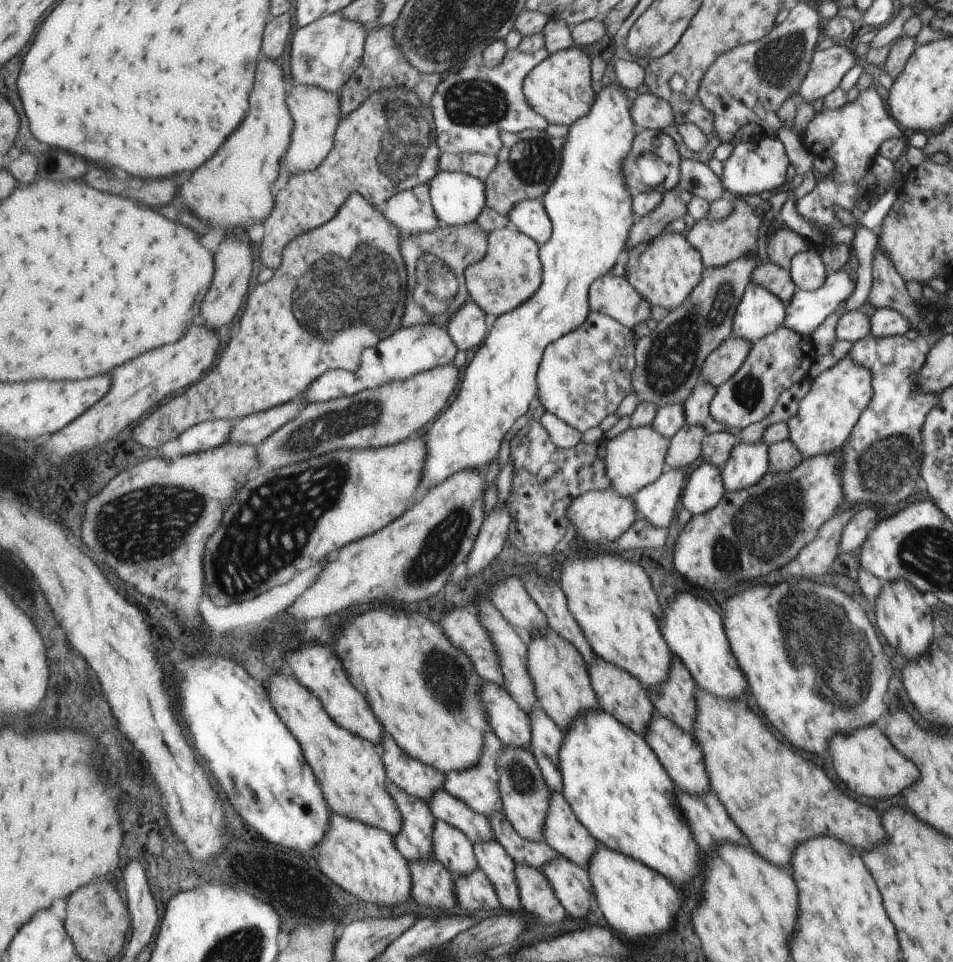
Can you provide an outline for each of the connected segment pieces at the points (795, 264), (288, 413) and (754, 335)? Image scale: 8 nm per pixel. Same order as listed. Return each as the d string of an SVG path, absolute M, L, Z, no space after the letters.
M805 249L790 260L788 268L792 281L801 291L812 291L823 284L826 272L820 257L814 249Z
M301 395L269 410L246 415L243 419L237 420L229 441L259 447L274 432L297 418L297 415L308 406L306 396Z
M749 282L736 309L732 336L743 337L750 344L767 337L785 322L786 310L783 303L769 289Z

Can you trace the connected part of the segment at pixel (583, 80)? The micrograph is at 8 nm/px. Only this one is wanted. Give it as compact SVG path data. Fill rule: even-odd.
M575 46L567 47L555 54L549 55L539 66L536 66L524 82L524 93L528 98L529 104L543 118L548 119L549 124L565 124L565 126L573 125L581 116L585 116L594 104L593 90L591 90L591 82L589 82L589 58Z

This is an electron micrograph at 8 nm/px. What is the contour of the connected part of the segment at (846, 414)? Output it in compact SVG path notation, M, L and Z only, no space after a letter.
M849 355L838 357L838 361L809 380L807 394L799 401L797 414L784 420L788 438L802 458L818 454L829 454L841 448L850 437L850 432L863 409L869 404L872 389L872 372Z

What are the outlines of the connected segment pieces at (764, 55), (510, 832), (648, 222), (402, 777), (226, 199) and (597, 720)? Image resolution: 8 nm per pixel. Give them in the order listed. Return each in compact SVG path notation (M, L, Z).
M797 3L789 8L789 12L782 23L773 26L764 38L743 43L730 48L717 56L707 72L700 78L696 94L699 101L712 113L712 125L719 144L739 145L746 142L760 141L762 138L775 136L783 122L777 117L777 109L784 100L797 94L804 82L806 73L810 70L809 60L815 50L819 38L819 16L807 4Z
M503 811L494 812L489 819L495 838L515 859L517 865L531 865L542 870L546 862L559 856L546 840L532 841L522 837Z
M678 186L665 191L661 202L632 226L628 242L630 248L640 242L651 240L664 232L672 221L682 219L692 196L689 191L681 190Z
M385 732L380 749L389 782L393 781L417 798L425 799L428 804L432 792L444 788L445 774L408 755L391 734Z
M263 58L261 74L257 74L257 90L253 90L253 98L251 98L249 118L245 118L245 122L241 124L241 130L237 130L237 134L233 134L233 138L229 138L229 142L225 142L225 150L221 150L221 154L217 154L217 158L211 158L205 166L201 166L201 170L197 170L191 176L191 180L187 180L181 188L181 194L187 202L187 206L199 218L211 222L213 226L231 226L229 230L235 230L237 226L245 228L252 220L255 222L262 218L265 221L269 218L276 202L271 194L271 186L279 178L281 160L285 158L292 145L292 134L296 128L296 120L293 118L287 102L289 94L285 90L285 86L287 84L285 84L283 66L277 64L277 59Z
M599 709L586 710L584 713L579 713L566 728L563 746L560 752L560 769L564 780L564 787L562 793L565 795L565 800L573 811L575 818L587 829L587 832L596 840L597 843L609 847L614 851L621 851L621 854L627 855L631 858L637 858L639 862L645 862L647 866L653 866L653 870L661 870L661 874L665 874L665 878L673 878L673 882L687 882L689 878L695 876L697 872L697 846L687 830L687 824L683 820L683 814L679 812L675 800L675 786L672 780L667 778L667 771L662 766L659 759L653 752L652 747L647 743L647 739L637 733L633 732L628 726L613 718L611 713Z

